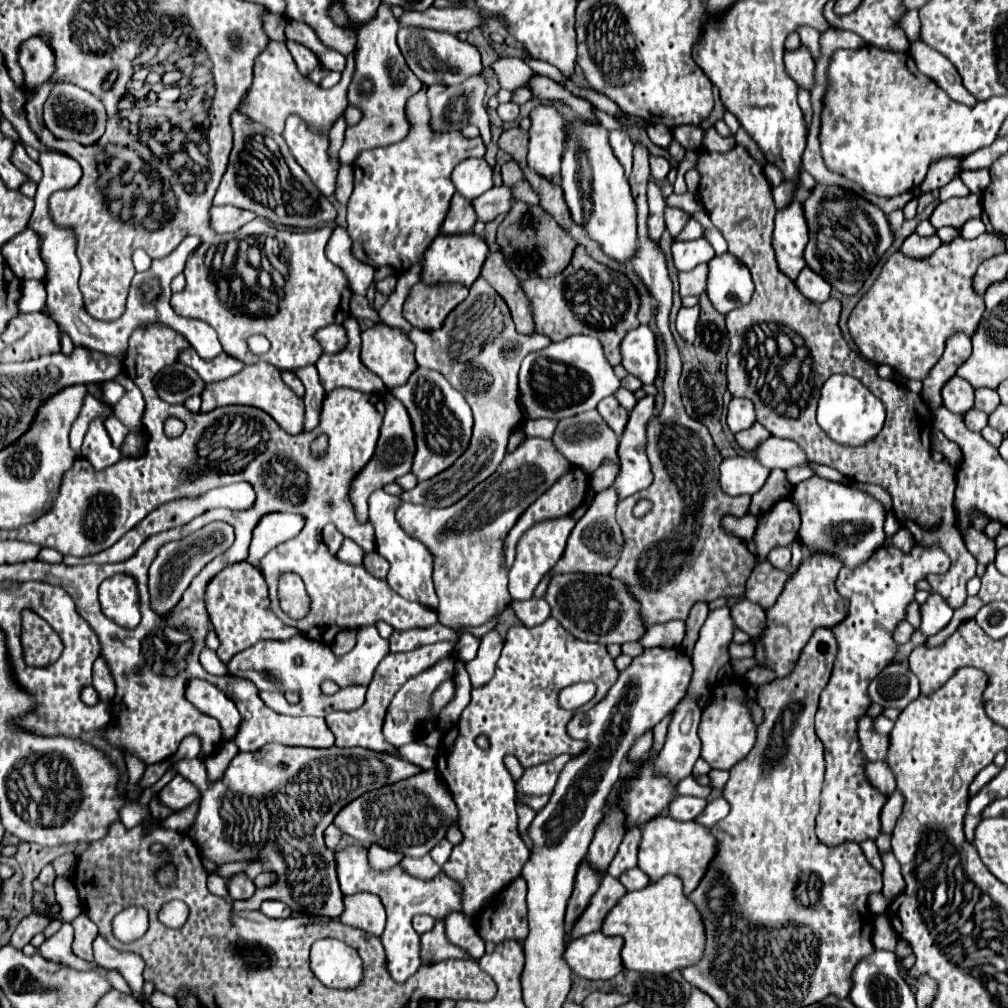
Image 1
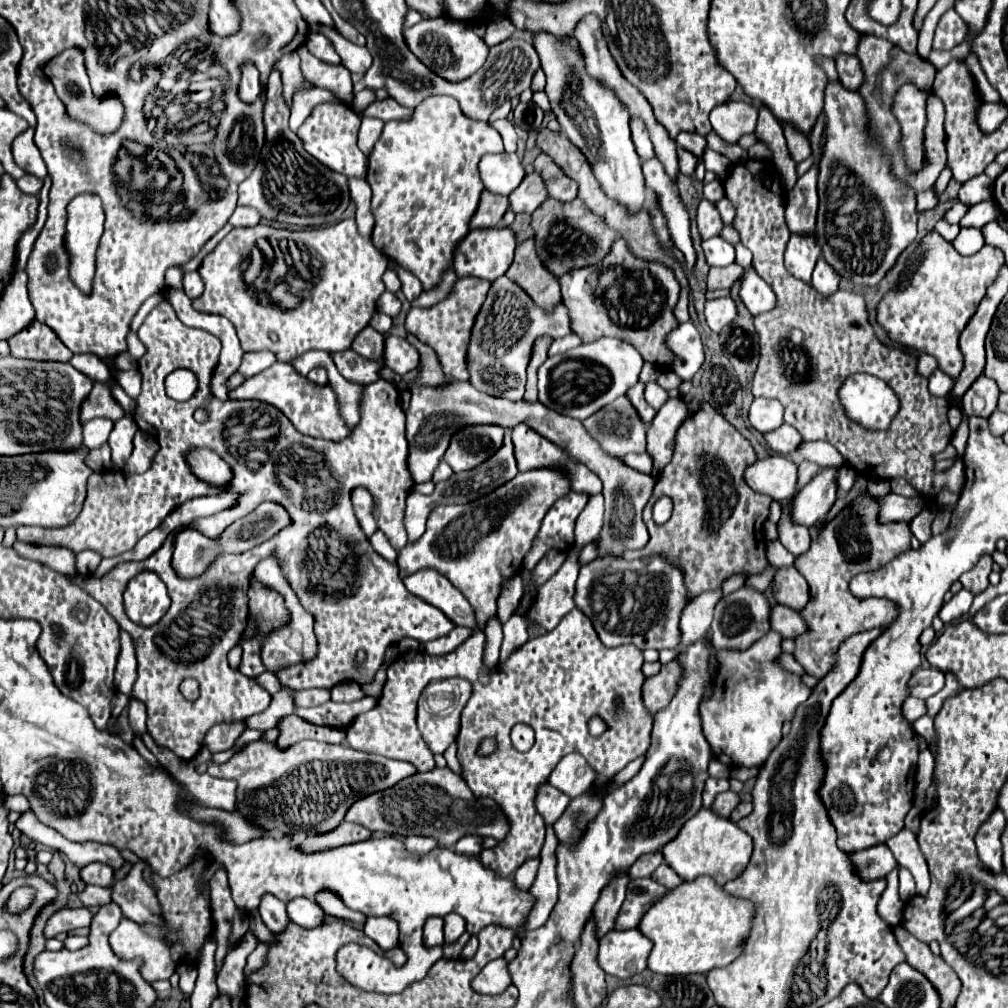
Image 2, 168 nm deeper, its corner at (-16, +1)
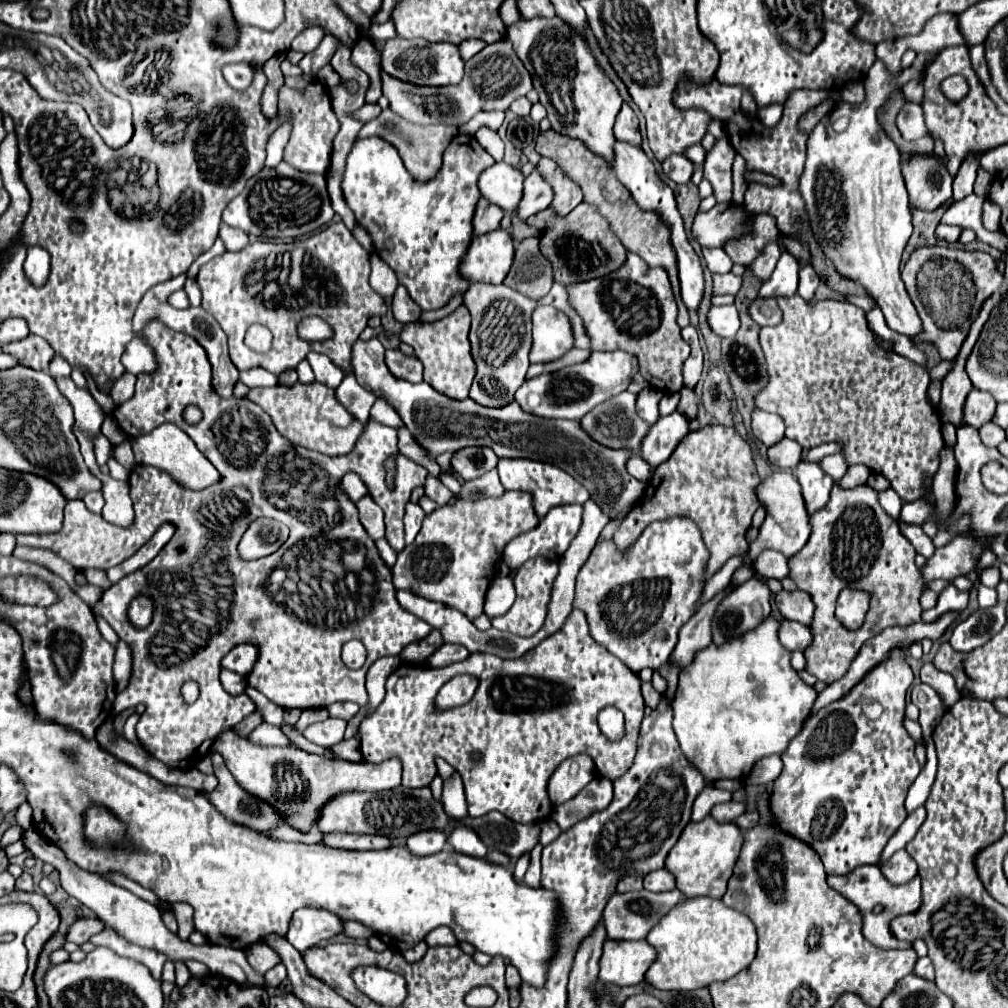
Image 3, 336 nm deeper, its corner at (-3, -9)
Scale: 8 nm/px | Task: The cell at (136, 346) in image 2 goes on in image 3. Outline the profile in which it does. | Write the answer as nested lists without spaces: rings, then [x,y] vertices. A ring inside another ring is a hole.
[[[135,337],[135,339],[127,345],[127,351],[125,351],[125,355],[123,355],[123,365],[125,365],[127,371],[133,373],[133,375],[157,371],[155,353],[153,353],[151,345],[147,345],[147,341],[143,341],[141,337]]]

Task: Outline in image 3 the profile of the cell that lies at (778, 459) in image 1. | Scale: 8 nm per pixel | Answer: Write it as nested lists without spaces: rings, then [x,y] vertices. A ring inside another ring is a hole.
[[[831,455],[831,457],[825,457],[825,459],[821,461],[821,467],[823,467],[825,471],[829,471],[829,475],[831,475],[835,481],[839,481],[839,479],[847,473],[847,469],[849,469],[847,461],[843,459],[843,455]]]

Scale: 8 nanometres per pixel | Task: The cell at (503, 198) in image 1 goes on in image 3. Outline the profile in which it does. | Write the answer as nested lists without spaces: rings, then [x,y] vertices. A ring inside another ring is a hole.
[[[533,169],[533,173],[525,179],[525,189],[523,189],[523,199],[519,203],[519,217],[527,219],[531,215],[535,215],[537,211],[543,211],[551,205],[553,201],[553,189],[551,185],[541,177],[541,173],[537,169]]]

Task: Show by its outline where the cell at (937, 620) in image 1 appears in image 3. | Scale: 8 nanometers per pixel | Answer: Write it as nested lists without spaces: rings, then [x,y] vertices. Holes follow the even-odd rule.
[[[949,583],[941,593],[939,593],[939,599],[937,599],[937,605],[929,611],[923,611],[921,613],[921,619],[923,621],[935,621],[939,619],[943,613],[947,611],[963,611],[967,607],[967,601],[969,601],[969,593],[963,593],[959,591],[953,583]]]

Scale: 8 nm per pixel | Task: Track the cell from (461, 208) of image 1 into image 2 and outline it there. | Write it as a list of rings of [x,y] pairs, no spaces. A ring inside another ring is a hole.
[[[484,191],[480,197],[480,205],[476,213],[472,215],[470,229],[484,229],[484,227],[496,227],[502,219],[502,215],[508,209],[508,197],[494,195]]]

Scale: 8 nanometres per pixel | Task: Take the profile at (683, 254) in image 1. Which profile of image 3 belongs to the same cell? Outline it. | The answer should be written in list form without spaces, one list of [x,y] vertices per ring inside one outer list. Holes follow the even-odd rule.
[[[703,247],[703,257],[711,273],[729,273],[733,267],[733,261],[723,251],[723,247]]]

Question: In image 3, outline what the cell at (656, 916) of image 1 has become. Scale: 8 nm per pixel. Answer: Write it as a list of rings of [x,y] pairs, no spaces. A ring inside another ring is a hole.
[[[711,897],[679,903],[651,929],[647,941],[659,951],[659,959],[651,965],[645,979],[647,983],[673,983],[653,985],[667,991],[693,991],[709,987],[713,981],[727,981],[747,969],[757,953],[757,935],[751,919],[727,907],[721,899]]]

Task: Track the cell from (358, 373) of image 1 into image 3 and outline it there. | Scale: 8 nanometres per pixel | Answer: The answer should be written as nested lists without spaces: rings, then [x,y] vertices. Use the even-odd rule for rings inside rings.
[[[309,351],[307,355],[307,361],[309,365],[313,367],[313,373],[315,373],[315,379],[327,387],[337,387],[341,381],[343,381],[343,373],[339,371],[339,367],[335,367],[327,355],[321,355],[321,353],[315,353],[315,351]]]

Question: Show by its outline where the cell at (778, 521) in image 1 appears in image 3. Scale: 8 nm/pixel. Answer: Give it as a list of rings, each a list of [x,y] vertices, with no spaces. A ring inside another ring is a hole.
[[[801,461],[795,469],[795,475],[801,483],[803,489],[803,499],[807,503],[807,511],[819,511],[821,507],[827,505],[829,501],[829,493],[833,487],[833,479],[831,475],[827,475],[819,463],[815,461]]]

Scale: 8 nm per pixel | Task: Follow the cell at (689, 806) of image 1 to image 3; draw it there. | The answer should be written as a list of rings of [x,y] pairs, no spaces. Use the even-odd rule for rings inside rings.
[[[729,801],[729,803],[719,803],[711,809],[711,815],[719,823],[729,823],[735,821],[739,815],[745,813],[745,801]]]

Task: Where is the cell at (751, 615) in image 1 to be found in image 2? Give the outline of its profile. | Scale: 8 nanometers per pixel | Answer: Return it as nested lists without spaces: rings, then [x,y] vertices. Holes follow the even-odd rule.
[[[774,605],[770,611],[770,629],[780,633],[784,639],[794,639],[804,633],[804,621],[798,611],[788,609],[784,605]]]

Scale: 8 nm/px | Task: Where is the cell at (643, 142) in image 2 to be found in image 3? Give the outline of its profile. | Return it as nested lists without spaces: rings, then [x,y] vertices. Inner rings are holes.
[[[623,103],[617,119],[615,119],[615,137],[617,139],[625,139],[627,143],[641,143],[641,135],[639,135],[639,119],[633,113],[633,109]]]

